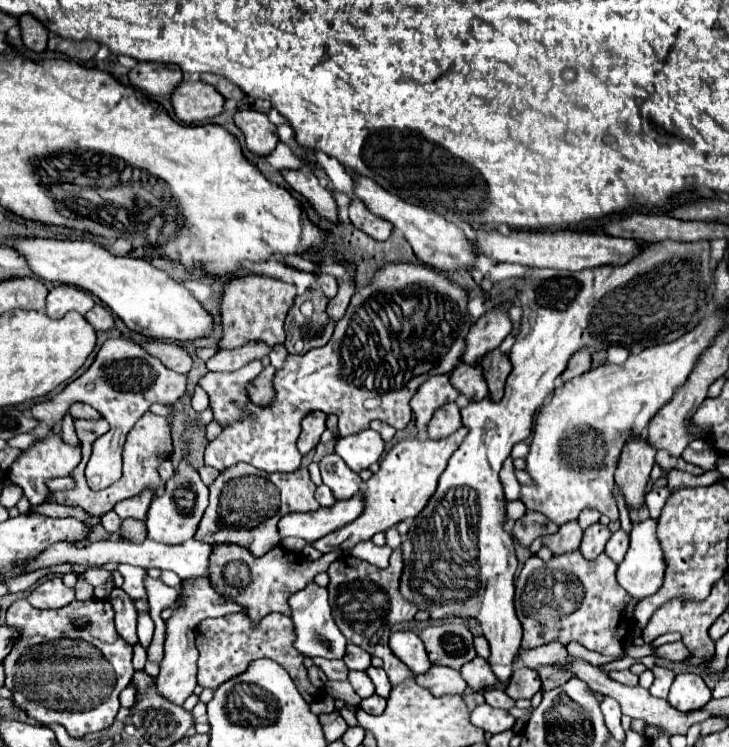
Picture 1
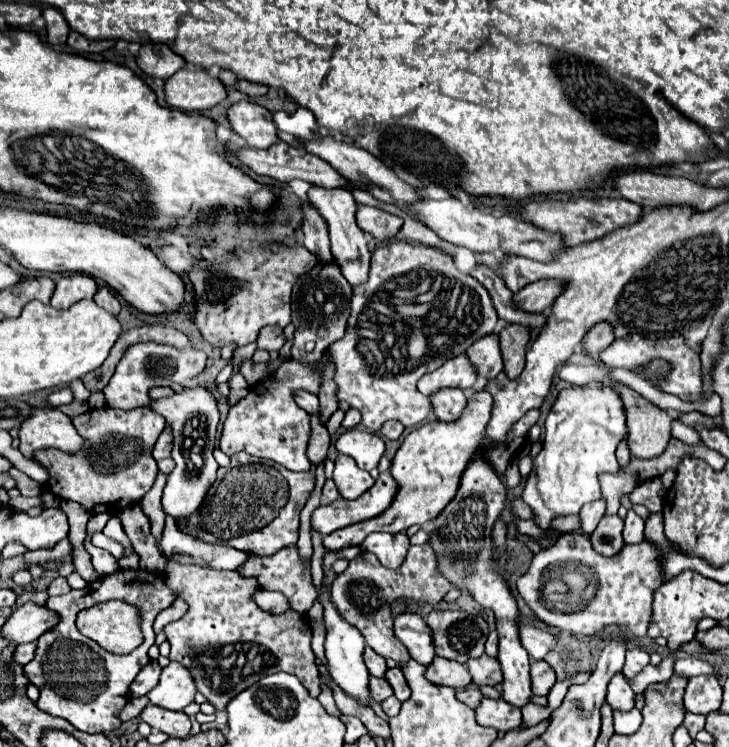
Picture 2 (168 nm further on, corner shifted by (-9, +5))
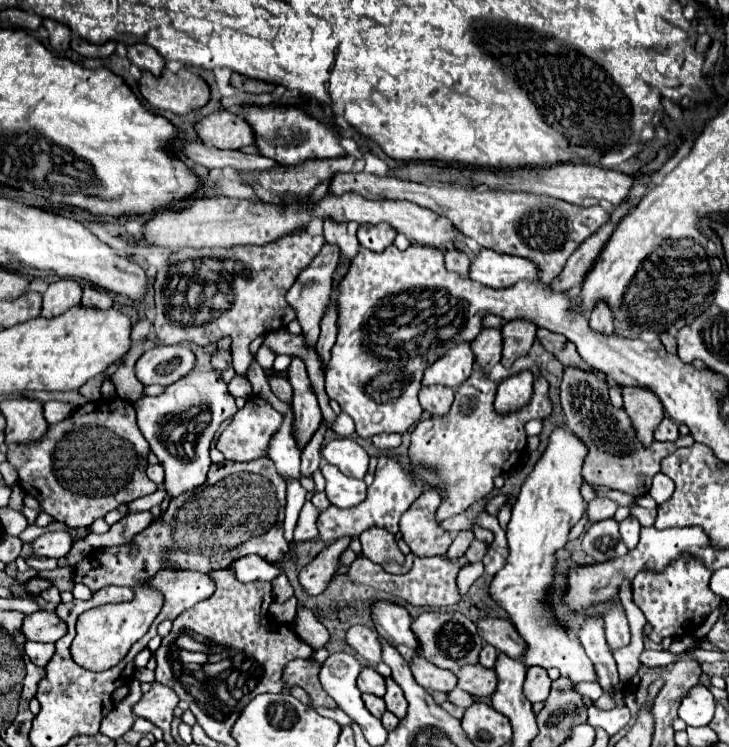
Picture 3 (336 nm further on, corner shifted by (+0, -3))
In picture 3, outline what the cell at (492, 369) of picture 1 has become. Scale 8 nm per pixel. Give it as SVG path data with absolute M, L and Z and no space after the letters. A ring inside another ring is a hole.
M517 318L517 320L511 320L511 322L503 324L501 332L503 332L503 358L501 358L501 364L505 368L511 368L511 364L519 356L525 356L531 350L535 334L537 334L537 324Z

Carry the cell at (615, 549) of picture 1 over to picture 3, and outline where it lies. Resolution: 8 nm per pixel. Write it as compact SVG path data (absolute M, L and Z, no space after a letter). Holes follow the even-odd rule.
M629 516L621 522L621 538L627 544L627 548L635 548L639 542L639 532L641 532L641 524L635 516Z

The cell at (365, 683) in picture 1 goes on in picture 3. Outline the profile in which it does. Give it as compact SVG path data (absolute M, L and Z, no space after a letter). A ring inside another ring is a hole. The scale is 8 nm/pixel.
M363 694L363 702L365 702L365 708L375 716L375 718L381 718L383 712L385 712L385 702L383 698L377 698L377 696L371 696L371 694Z

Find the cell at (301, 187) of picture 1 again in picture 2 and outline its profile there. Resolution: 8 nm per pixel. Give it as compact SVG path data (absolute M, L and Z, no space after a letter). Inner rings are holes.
M312 186L308 190L308 202L312 202L312 206L320 212L320 216L328 224L330 242L332 242L332 256L334 256L342 276L348 280L348 284L352 288L364 284L368 280L368 270L370 270L370 250L368 250L368 244L366 244L364 232L356 224L356 216L354 216L356 214L356 200L352 198L352 194L344 188L326 190L326 188Z

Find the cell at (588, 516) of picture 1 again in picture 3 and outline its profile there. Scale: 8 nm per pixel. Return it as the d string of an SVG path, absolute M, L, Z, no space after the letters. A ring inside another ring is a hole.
M567 366L561 380L561 406L565 414L565 426L571 434L579 436L587 446L583 462L583 480L589 484L601 484L607 488L621 490L631 496L643 496L651 488L651 480L661 472L661 460L681 446L691 446L695 440L679 436L675 442L653 442L651 446L639 444L631 418L623 408L615 408L609 400L609 384L597 378L589 370Z

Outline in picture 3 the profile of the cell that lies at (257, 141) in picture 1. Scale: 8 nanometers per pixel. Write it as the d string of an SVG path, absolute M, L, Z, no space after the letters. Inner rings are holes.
M227 110L211 112L209 116L195 122L195 132L203 144L211 144L215 148L243 148L255 142L251 126L237 114Z

